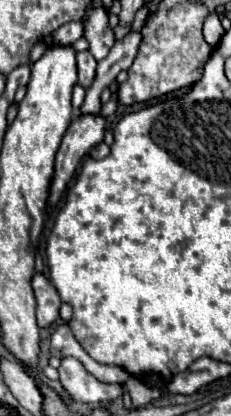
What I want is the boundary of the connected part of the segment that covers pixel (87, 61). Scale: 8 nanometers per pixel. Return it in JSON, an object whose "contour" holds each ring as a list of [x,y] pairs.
{"contour":[[[88,50],[78,52],[76,58],[78,58],[78,84],[84,88],[90,88],[96,74],[96,60]]]}

